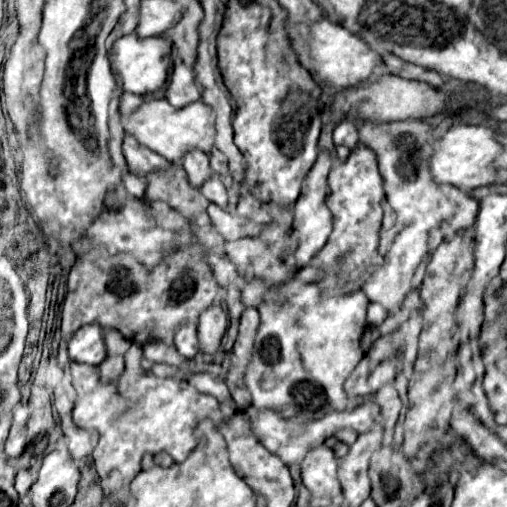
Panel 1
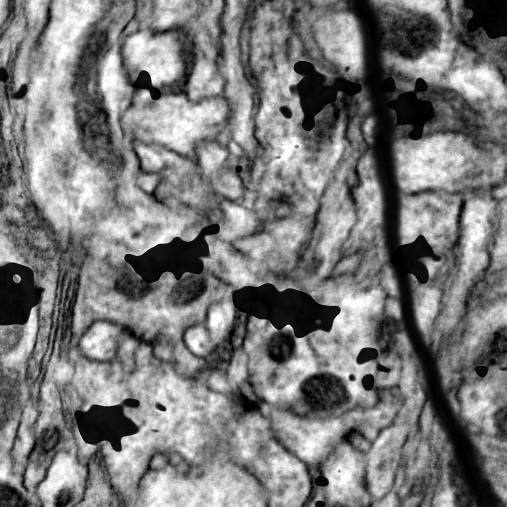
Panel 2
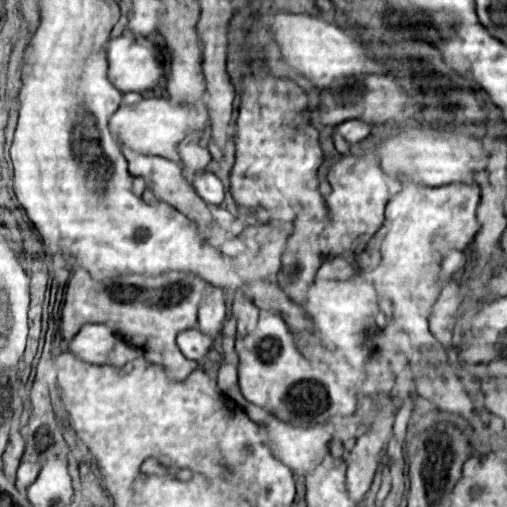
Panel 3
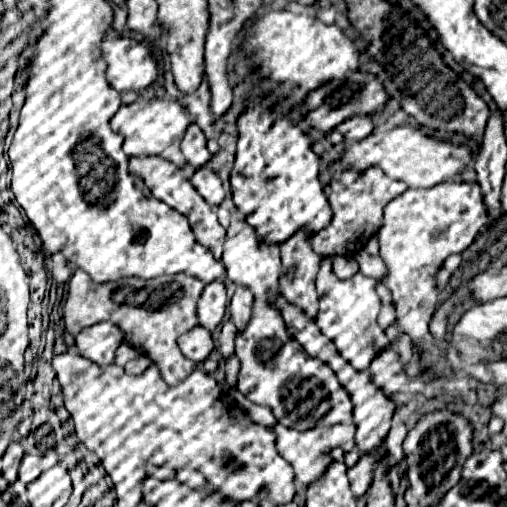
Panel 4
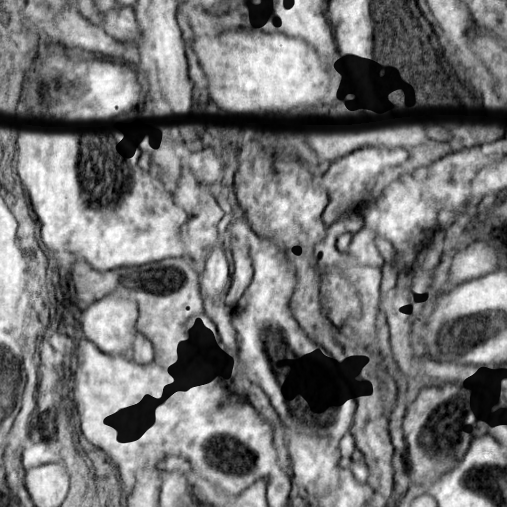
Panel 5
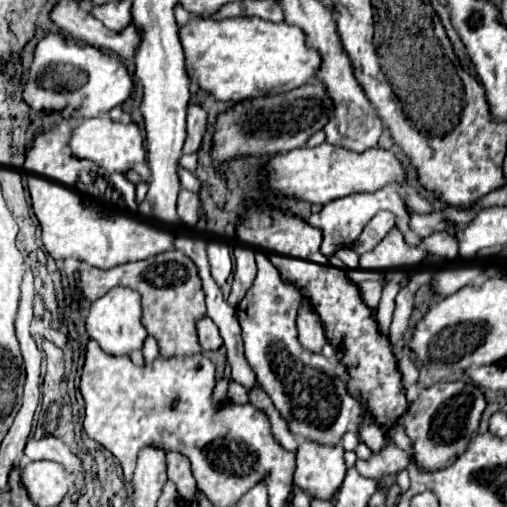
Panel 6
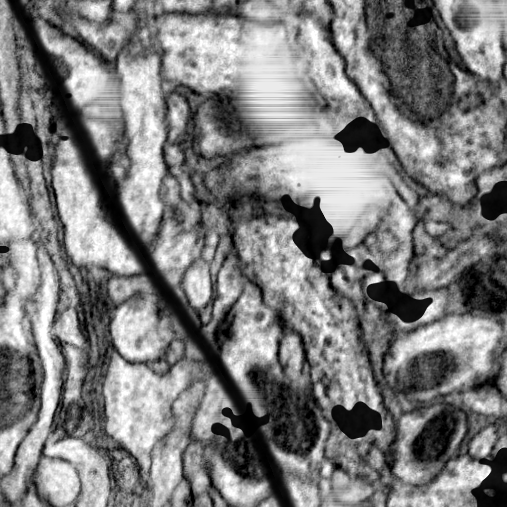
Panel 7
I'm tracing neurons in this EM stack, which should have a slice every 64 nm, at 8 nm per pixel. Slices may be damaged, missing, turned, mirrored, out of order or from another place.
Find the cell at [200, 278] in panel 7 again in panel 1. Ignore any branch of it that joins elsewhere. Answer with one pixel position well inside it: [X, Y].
[213, 325]

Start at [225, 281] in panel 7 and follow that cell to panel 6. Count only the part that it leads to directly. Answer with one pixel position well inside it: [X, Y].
[246, 268]

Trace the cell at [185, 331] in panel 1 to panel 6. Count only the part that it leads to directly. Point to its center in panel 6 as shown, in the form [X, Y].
[210, 338]

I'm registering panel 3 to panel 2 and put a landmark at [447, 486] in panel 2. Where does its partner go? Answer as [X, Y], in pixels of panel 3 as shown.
[419, 494]

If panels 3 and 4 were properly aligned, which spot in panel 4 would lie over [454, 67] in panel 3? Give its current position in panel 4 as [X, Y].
[454, 67]

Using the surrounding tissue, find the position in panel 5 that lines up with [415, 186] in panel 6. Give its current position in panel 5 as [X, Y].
[419, 138]

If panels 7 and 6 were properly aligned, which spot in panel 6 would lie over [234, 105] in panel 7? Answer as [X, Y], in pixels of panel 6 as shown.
[247, 110]

